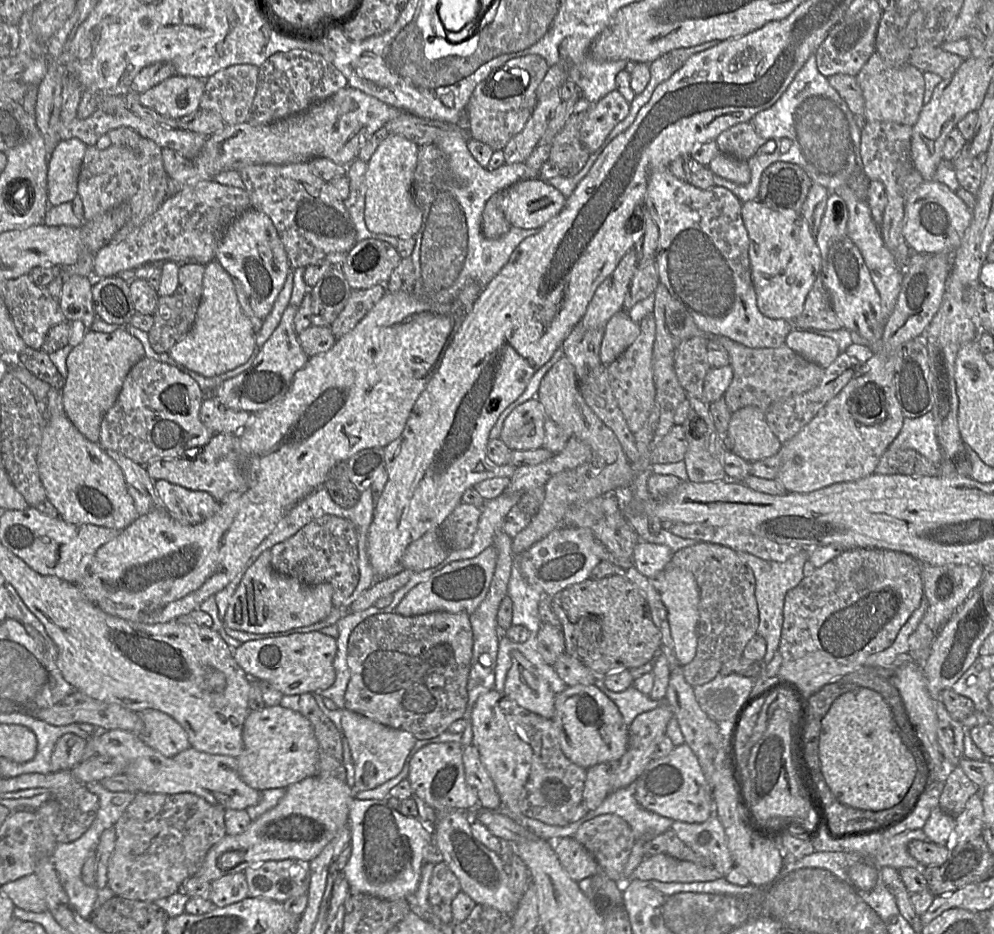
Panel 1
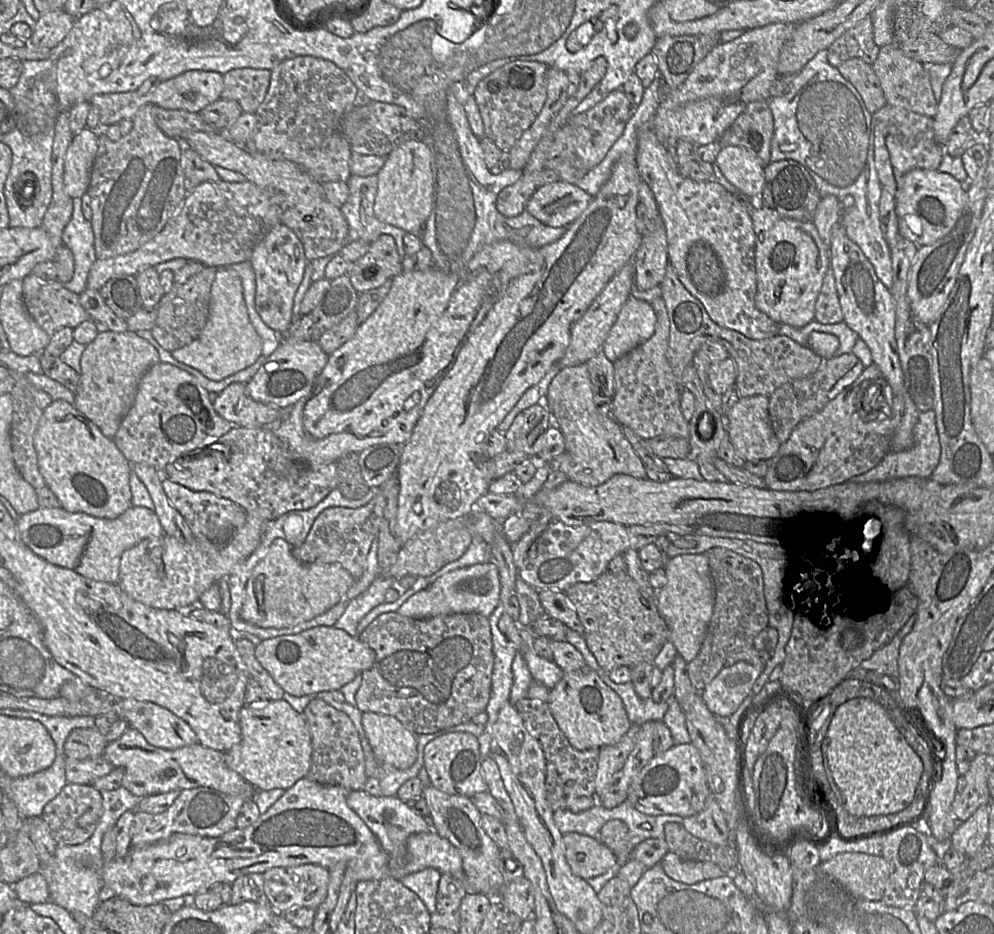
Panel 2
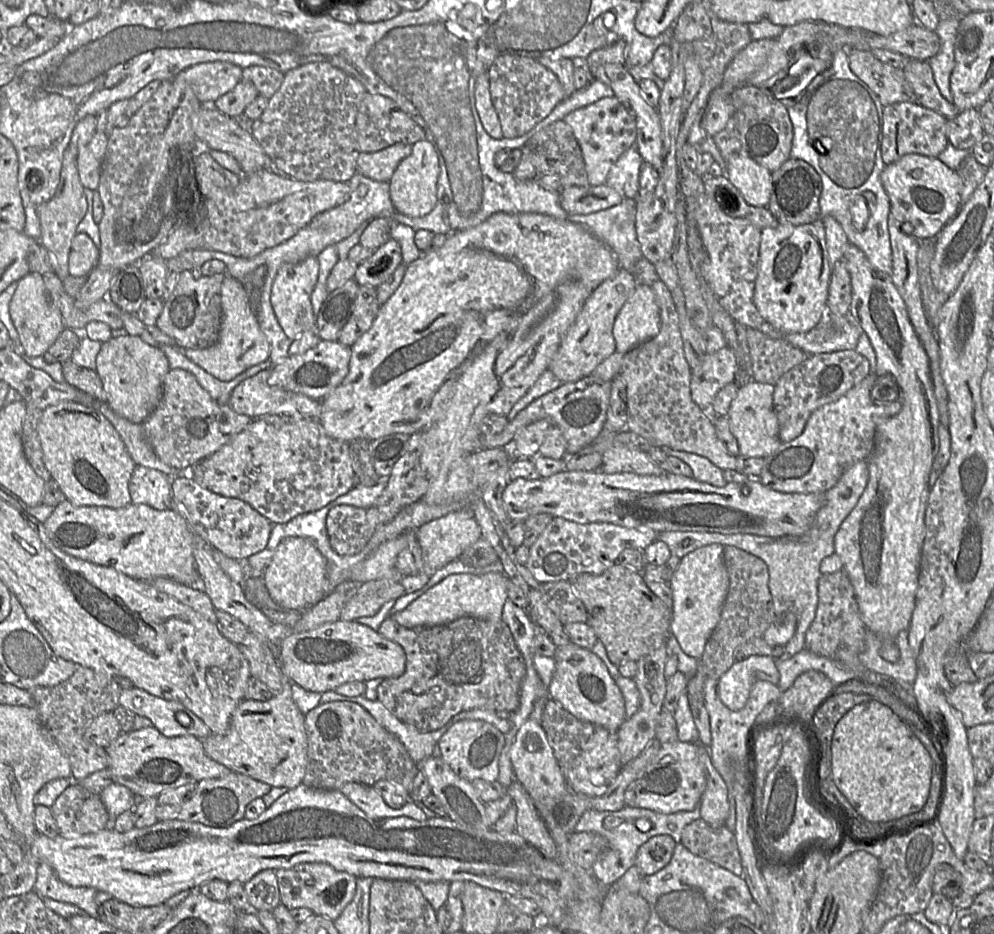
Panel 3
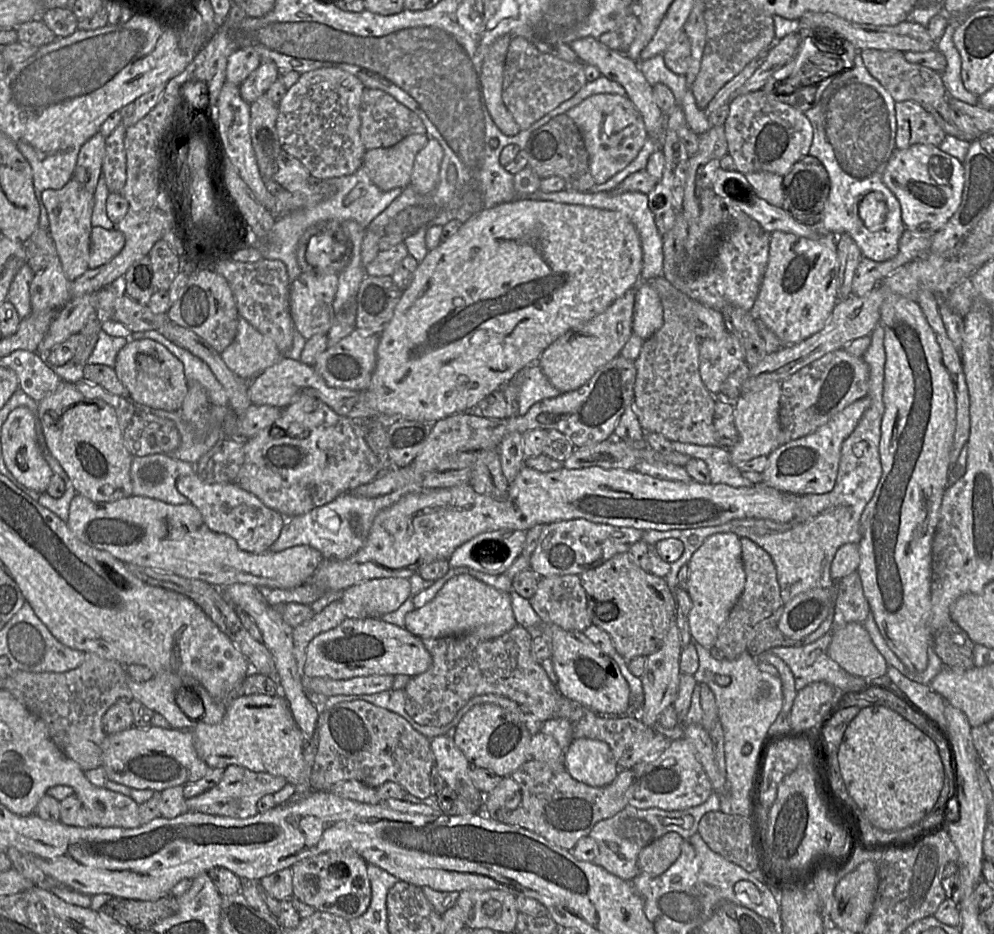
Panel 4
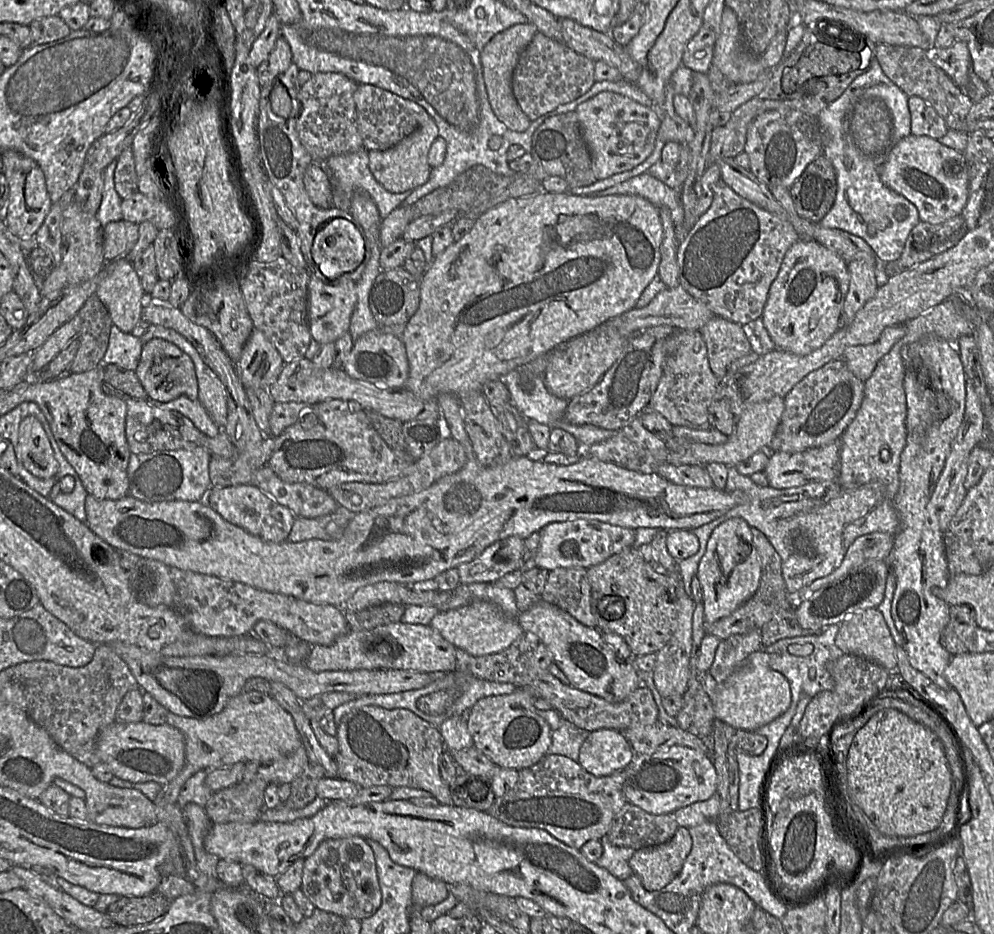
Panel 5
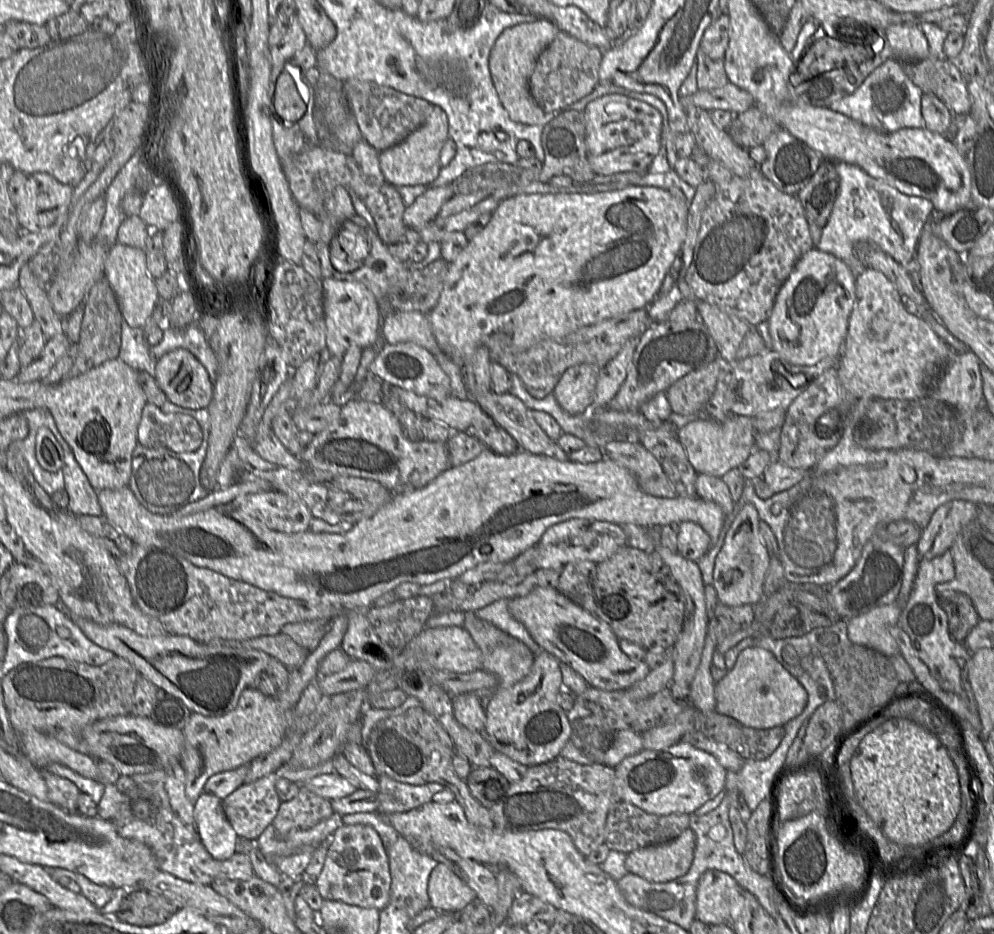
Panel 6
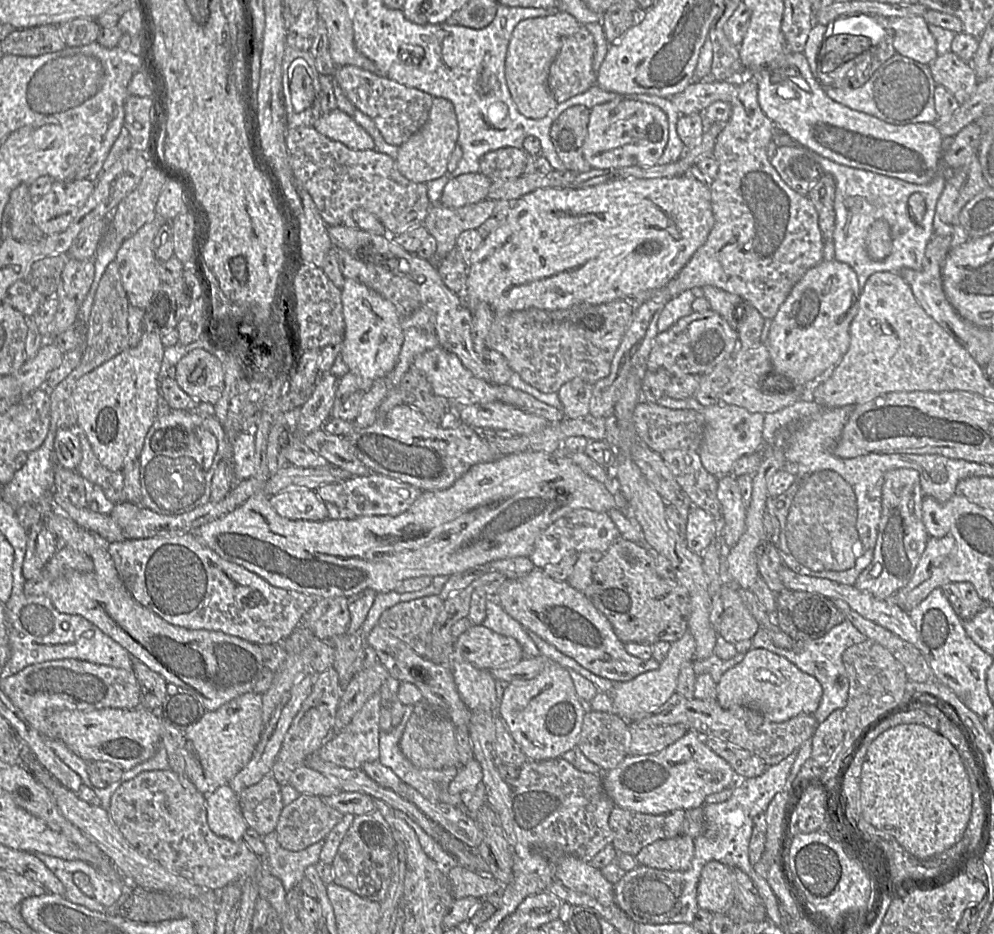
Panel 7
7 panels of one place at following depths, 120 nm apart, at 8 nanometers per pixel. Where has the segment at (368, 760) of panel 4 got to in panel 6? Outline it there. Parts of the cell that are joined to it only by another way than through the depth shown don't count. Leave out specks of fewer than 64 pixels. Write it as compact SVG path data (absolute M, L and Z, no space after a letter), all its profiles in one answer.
M423 706L412 707L401 715L379 721L371 730L363 746L373 762L376 777L389 778L412 785L430 782L442 784L454 793L468 821L478 827L492 828L494 822L487 808L469 792L466 782L460 779L453 768L454 743L441 723Z

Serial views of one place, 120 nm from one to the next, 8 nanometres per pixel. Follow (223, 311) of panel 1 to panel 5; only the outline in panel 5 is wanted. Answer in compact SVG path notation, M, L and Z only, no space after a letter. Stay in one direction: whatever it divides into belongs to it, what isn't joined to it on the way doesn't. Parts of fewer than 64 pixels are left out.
M254 327L236 363L236 369L245 387L268 389L284 364L271 341Z

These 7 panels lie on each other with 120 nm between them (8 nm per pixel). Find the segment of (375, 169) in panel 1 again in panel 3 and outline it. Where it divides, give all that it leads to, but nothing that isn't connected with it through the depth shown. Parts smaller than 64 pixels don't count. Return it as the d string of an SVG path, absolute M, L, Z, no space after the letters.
M426 139L414 143L411 154L399 163L388 182L395 211L410 217L427 215L437 203L439 172L439 159L433 144Z

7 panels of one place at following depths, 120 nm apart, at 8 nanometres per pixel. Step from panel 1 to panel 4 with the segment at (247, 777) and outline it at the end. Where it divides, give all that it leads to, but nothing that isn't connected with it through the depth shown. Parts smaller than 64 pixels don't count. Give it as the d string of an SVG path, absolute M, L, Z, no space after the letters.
M240 692L232 698L219 723L199 723L191 732L199 757L211 769L237 765L254 772L282 776L287 783L297 786L305 768L304 748L307 740L282 693L266 696Z

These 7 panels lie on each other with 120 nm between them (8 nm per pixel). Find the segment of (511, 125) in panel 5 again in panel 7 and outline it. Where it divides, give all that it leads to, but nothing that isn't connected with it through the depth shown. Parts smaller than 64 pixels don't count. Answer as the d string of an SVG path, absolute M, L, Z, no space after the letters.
M555 11L546 17L523 20L514 28L505 59L505 79L512 100L523 116L542 119L558 105L548 88L549 69L564 40L581 26L571 14Z

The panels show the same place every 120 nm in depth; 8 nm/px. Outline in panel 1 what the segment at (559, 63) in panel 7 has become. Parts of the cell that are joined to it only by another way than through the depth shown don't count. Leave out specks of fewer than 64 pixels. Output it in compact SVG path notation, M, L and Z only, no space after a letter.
M539 55L517 57L504 63L490 73L473 90L466 114L470 138L503 151L507 143L521 132L533 113L537 102L537 88L544 79L549 65Z

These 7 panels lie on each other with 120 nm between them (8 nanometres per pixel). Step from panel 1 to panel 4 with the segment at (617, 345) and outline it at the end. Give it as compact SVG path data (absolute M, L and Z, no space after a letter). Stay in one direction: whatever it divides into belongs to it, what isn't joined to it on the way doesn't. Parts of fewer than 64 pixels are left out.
M639 281L633 307L633 334L644 341L651 338L663 325L661 299L650 282Z

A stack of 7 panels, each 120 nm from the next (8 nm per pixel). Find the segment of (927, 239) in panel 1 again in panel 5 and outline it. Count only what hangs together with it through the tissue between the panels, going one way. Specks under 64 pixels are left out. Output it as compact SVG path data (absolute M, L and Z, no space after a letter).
M909 135L900 140L889 152L880 170L882 183L913 203L919 213L920 222L939 224L961 215L968 199L969 179L964 153L943 145L928 136Z

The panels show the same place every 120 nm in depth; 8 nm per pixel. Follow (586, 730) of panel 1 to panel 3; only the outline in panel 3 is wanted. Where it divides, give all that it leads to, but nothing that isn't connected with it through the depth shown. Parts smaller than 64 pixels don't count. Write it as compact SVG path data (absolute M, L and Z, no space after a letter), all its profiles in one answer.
M571 642L556 648L553 659L555 671L546 688L548 699L556 701L582 721L617 732L626 720L624 700L604 662L592 651Z

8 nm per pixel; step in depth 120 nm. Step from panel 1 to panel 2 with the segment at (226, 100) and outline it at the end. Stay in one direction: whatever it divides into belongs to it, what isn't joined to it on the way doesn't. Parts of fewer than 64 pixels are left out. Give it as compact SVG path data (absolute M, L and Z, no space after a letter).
M240 68L223 75L220 98L236 101L243 113L253 113L265 98L271 70Z

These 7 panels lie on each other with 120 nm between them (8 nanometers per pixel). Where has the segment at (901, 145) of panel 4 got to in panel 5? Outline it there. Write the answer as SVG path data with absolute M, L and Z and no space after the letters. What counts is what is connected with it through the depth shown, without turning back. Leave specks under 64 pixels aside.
M909 97L908 107L911 114L911 135L939 140L949 131L945 120L924 99Z

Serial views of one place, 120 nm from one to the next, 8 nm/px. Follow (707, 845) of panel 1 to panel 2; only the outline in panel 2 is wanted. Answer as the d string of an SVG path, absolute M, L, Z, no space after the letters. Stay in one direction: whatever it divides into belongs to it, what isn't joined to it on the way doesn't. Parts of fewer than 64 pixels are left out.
M711 794L706 800L703 811L685 818L682 825L698 839L716 845L728 845L727 822L723 811Z

